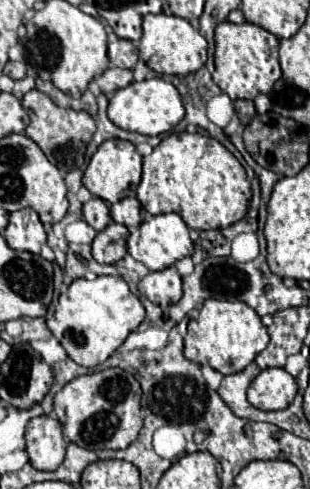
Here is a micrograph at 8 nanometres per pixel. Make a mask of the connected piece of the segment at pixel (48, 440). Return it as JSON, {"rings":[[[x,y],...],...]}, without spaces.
{"rings":[[[48,414],[32,418],[26,426],[26,450],[30,464],[38,470],[54,470],[66,456],[62,422]]]}

